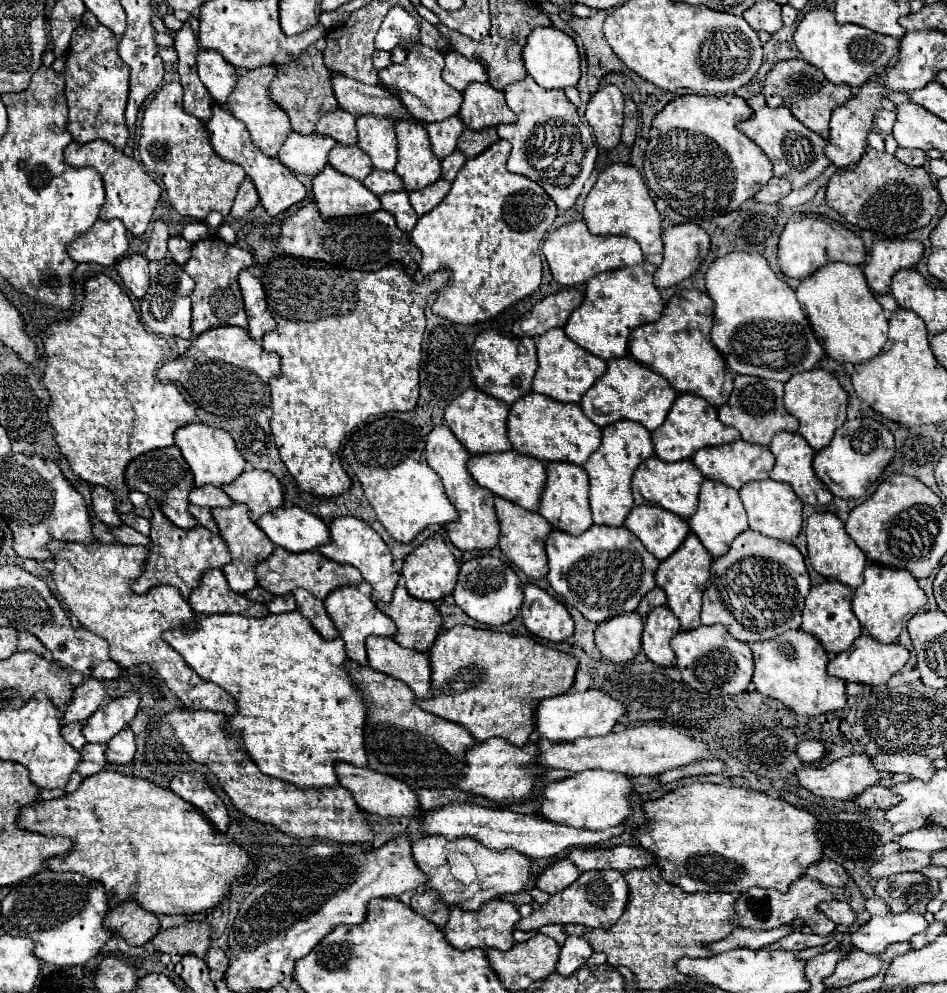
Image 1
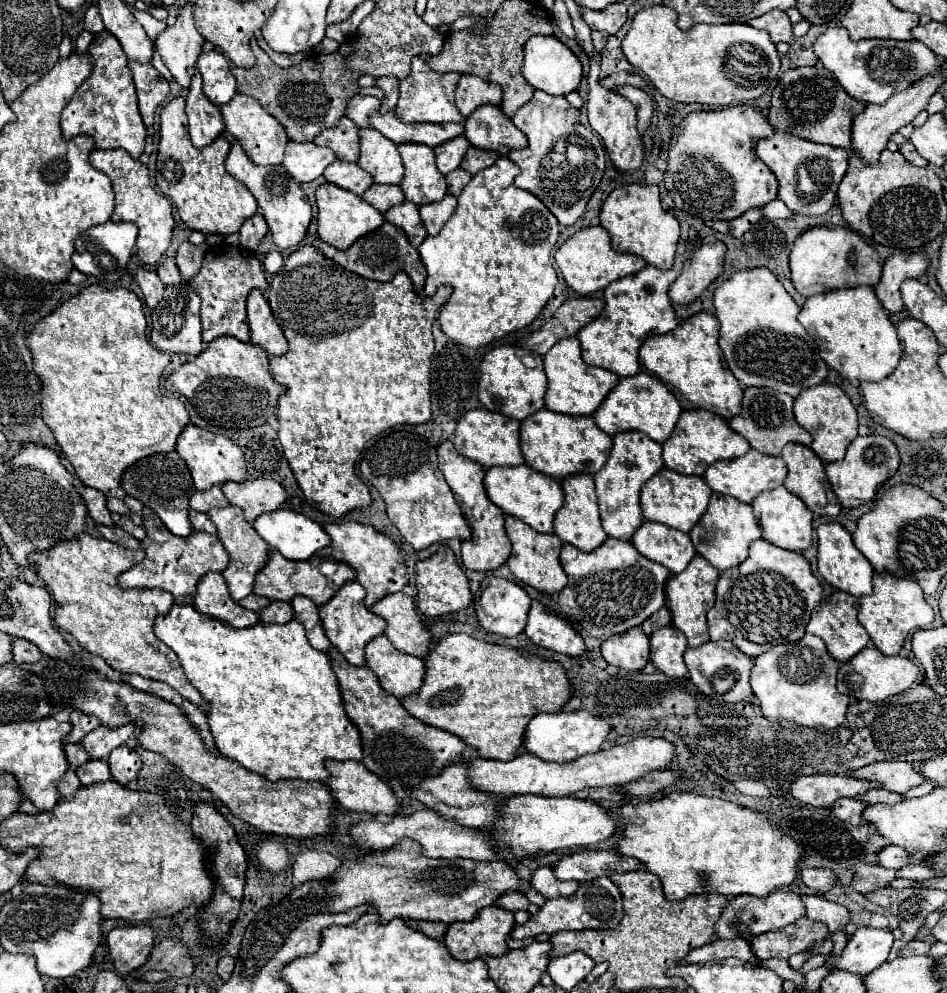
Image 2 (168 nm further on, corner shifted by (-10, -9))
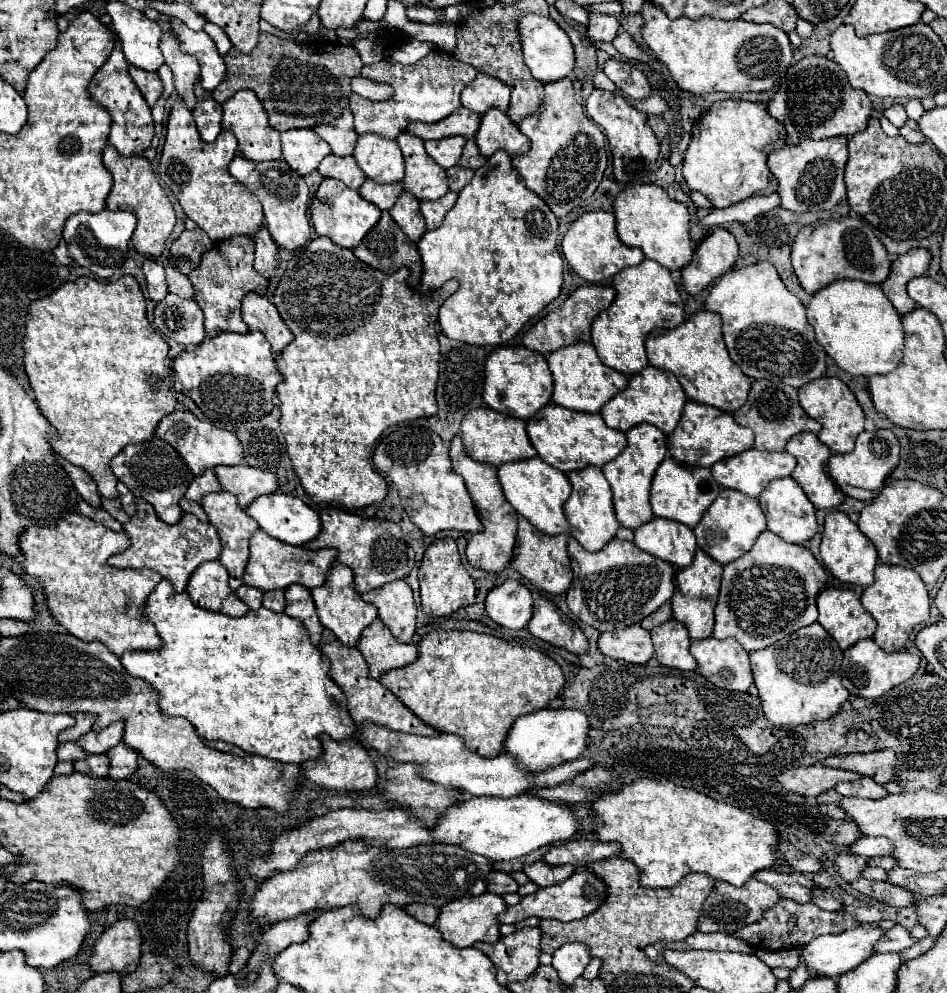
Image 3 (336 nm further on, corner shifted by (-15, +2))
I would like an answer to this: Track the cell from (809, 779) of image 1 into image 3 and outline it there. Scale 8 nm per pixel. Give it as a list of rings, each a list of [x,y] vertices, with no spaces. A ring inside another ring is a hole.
[[[813,765],[813,767],[789,769],[787,773],[781,773],[777,777],[777,781],[787,791],[799,793],[803,797],[817,797],[817,795],[833,789],[839,781],[855,781],[859,777],[861,775],[853,773],[853,771],[841,771],[841,769],[829,769],[823,765]]]

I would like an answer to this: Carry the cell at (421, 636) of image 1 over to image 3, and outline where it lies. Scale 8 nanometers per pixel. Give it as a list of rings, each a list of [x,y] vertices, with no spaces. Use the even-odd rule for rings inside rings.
[[[399,579],[379,589],[371,589],[361,595],[363,601],[371,603],[379,611],[379,619],[391,629],[393,637],[401,643],[411,643],[415,633],[417,607],[413,601],[411,587]]]

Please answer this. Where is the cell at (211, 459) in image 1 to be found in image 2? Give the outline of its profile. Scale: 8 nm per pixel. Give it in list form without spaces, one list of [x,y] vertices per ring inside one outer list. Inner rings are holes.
[[[188,424],[184,432],[178,436],[176,452],[186,460],[192,480],[196,484],[196,490],[210,490],[216,484],[246,480],[246,460],[242,456],[242,450],[226,436],[198,428],[194,424]]]

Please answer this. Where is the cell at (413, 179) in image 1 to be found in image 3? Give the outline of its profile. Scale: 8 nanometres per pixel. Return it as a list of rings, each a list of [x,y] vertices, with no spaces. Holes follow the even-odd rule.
[[[405,131],[397,137],[397,143],[405,157],[403,189],[415,195],[419,201],[435,201],[443,197],[449,191],[447,175],[431,161],[431,157],[427,157],[423,139]]]

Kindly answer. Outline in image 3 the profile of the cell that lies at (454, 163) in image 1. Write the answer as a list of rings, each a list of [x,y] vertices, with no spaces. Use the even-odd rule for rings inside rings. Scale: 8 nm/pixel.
[[[451,167],[451,169],[447,169],[447,177],[449,177],[449,189],[451,191],[455,191],[455,193],[459,193],[471,179],[473,179],[473,173],[475,171],[471,171],[471,169],[463,169],[463,167]]]

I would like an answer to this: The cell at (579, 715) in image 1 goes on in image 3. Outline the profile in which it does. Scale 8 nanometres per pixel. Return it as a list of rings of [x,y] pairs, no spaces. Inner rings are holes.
[[[573,709],[533,711],[527,715],[521,715],[513,723],[513,727],[503,743],[503,753],[509,753],[511,757],[515,757],[519,769],[523,769],[523,771],[529,771],[529,773],[547,771],[561,763],[577,759],[587,747],[587,731],[589,731],[587,715],[583,715],[579,711],[573,711]]]

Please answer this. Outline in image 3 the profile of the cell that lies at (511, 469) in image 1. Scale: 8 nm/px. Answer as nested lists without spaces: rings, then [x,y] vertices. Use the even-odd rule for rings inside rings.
[[[533,457],[527,461],[513,461],[511,465],[501,465],[499,481],[503,485],[507,501],[517,509],[519,515],[529,519],[535,529],[539,529],[545,535],[567,535],[571,531],[569,521],[563,513],[563,505],[571,495],[571,483],[563,471],[547,465],[539,457]]]

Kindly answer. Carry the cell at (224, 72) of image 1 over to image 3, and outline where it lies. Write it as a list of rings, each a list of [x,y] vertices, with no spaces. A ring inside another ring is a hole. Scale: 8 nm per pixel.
[[[171,17],[171,31],[179,43],[179,49],[187,55],[193,55],[201,65],[201,85],[207,91],[213,91],[219,81],[225,77],[223,57],[219,55],[215,43],[205,31],[191,31],[183,21]]]

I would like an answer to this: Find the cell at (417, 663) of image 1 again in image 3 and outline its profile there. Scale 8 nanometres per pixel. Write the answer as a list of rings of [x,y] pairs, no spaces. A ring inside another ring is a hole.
[[[375,619],[363,629],[357,649],[363,653],[369,675],[373,679],[379,679],[383,671],[399,669],[413,663],[417,655],[417,645],[395,641],[395,637],[381,619]]]

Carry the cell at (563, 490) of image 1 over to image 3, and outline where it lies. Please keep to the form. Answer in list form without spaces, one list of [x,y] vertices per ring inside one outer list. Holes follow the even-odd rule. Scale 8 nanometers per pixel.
[[[585,467],[581,471],[571,471],[569,481],[573,485],[571,497],[565,503],[565,515],[571,523],[571,537],[575,537],[587,551],[601,551],[617,533],[619,521],[613,511],[613,493],[599,467]]]

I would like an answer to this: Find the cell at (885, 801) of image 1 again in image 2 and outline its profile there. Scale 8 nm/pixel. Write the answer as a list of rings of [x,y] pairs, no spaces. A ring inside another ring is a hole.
[[[846,798],[846,800],[838,800],[838,804],[832,806],[832,812],[834,812],[836,818],[860,826],[860,824],[864,824],[864,818],[862,818],[864,808],[868,808],[866,802],[860,802],[860,800],[854,800],[854,798]]]

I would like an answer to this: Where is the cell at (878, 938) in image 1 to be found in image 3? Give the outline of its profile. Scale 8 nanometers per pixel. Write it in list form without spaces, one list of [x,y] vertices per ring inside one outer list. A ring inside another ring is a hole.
[[[861,925],[859,929],[849,929],[847,933],[815,937],[815,941],[811,941],[809,945],[803,947],[803,963],[805,963],[807,971],[813,973],[813,977],[843,975],[873,955],[871,949],[873,949],[875,941],[879,941],[879,937],[883,937],[883,931],[877,929],[875,925]]]

